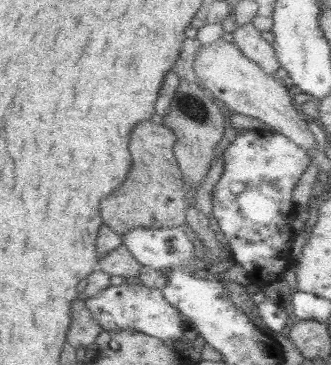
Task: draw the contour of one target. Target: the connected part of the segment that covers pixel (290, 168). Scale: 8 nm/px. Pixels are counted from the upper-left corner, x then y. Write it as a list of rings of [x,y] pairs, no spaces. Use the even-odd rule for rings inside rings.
[[[258,129],[244,131],[244,135],[237,136],[222,154],[224,173],[214,187],[212,213],[228,240],[233,261],[240,263],[247,271],[248,279],[262,289],[272,282],[282,280],[285,270],[289,268],[290,249],[296,237],[292,223],[298,213],[292,192],[311,164],[311,159],[307,151],[299,148],[289,137]]]

